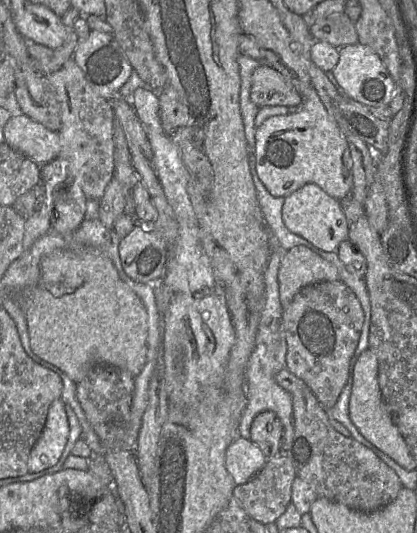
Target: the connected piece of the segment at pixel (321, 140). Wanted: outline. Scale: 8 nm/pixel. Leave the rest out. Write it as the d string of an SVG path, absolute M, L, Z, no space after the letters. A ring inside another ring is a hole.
M309 86L306 90L302 90L302 92L300 92L300 95L302 96L302 103L300 106L298 106L299 111L287 115L278 115L270 117L260 127L256 129L255 155L257 174L264 186L266 187L266 189L275 197L286 198L287 196L291 195L293 192L295 192L296 190L298 190L306 184L316 184L329 196L335 198L336 200L342 200L346 198L348 195L350 195L350 192L353 187L352 159L350 156L348 143L336 121L328 114L315 88L313 86Z

